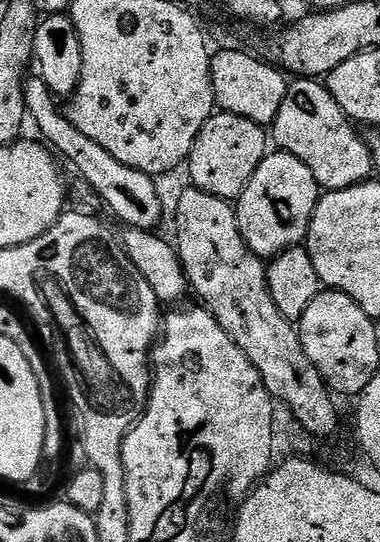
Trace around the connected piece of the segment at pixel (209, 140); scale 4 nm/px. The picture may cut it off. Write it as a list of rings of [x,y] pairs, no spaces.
[[[216,112],[210,120],[206,120],[202,132],[198,132],[186,163],[186,171],[192,177],[191,185],[195,189],[210,192],[210,196],[236,200],[246,184],[250,184],[258,164],[262,164],[269,150],[270,138],[265,127],[242,116]]]

